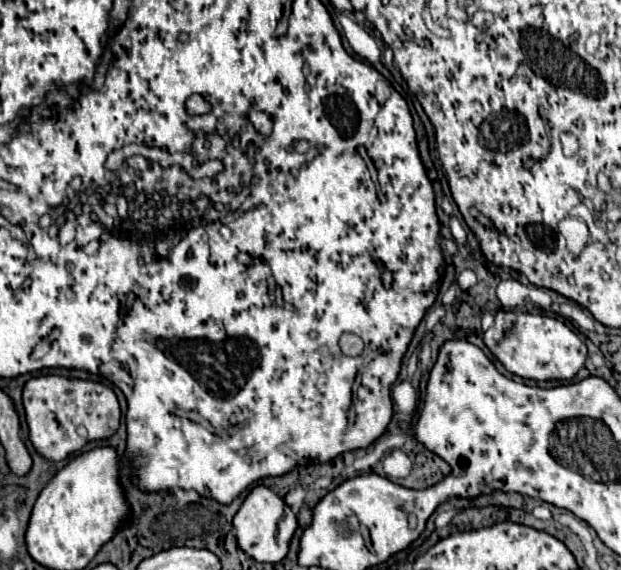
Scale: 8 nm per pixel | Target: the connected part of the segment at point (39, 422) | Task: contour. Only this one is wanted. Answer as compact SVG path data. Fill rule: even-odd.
M62 375L32 377L24 385L24 411L30 427L30 441L36 451L52 461L62 461L88 441L108 439L120 425L120 405L114 391L98 381L68 379Z

